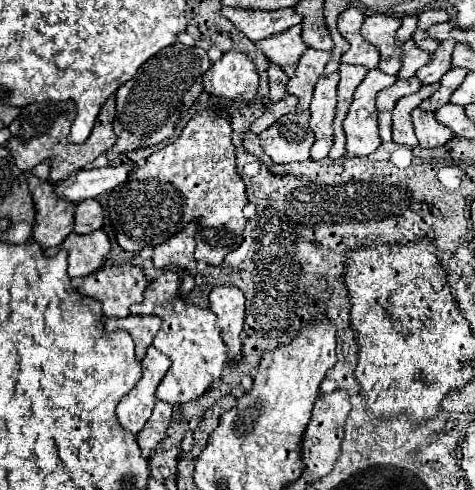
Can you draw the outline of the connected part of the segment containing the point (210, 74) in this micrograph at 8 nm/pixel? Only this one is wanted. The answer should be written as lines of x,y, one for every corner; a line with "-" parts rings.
242,51
224,53
204,75
204,89
226,101
250,101
258,91
258,73

